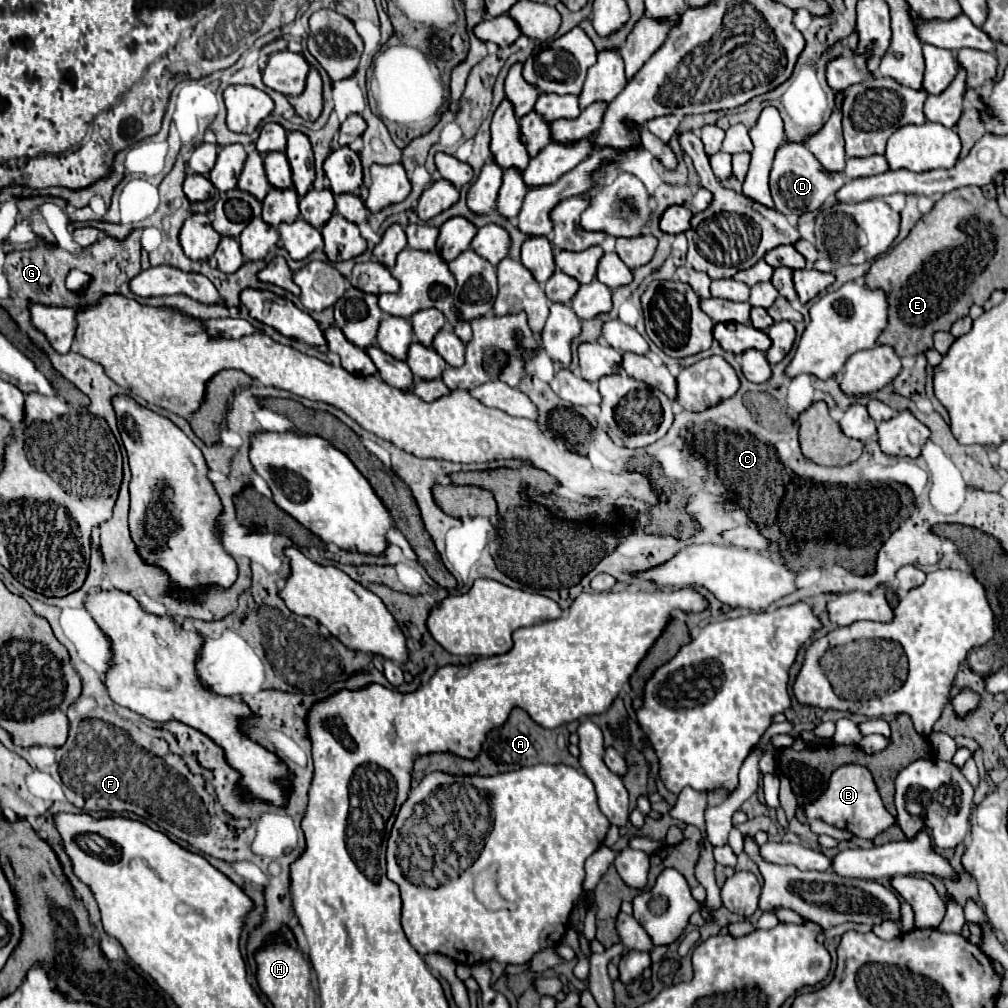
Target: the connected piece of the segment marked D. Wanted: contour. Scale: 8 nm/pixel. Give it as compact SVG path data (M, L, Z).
M784 142L774 158L774 166L770 172L770 192L774 200L774 208L782 214L806 214L818 210L828 196L836 194L842 188L844 180L840 174L824 172L820 162L814 158L814 154L804 146L796 142Z

